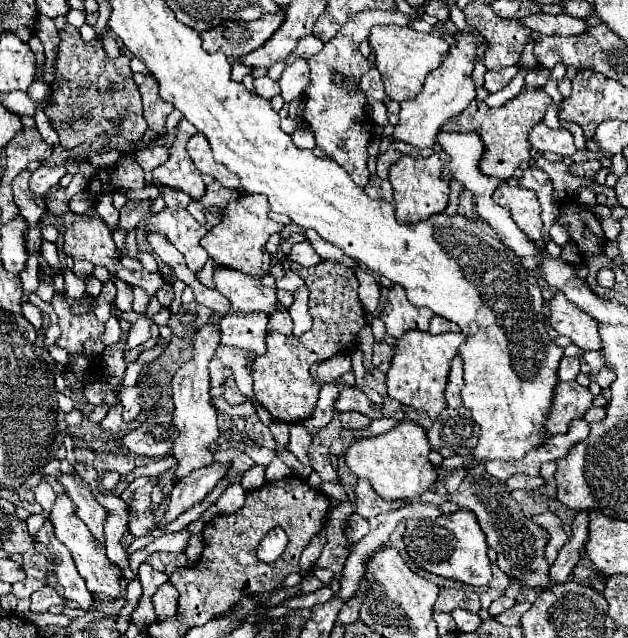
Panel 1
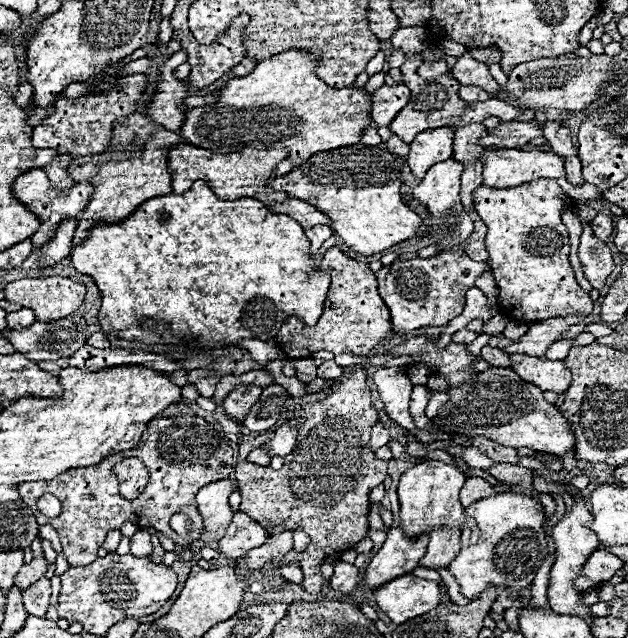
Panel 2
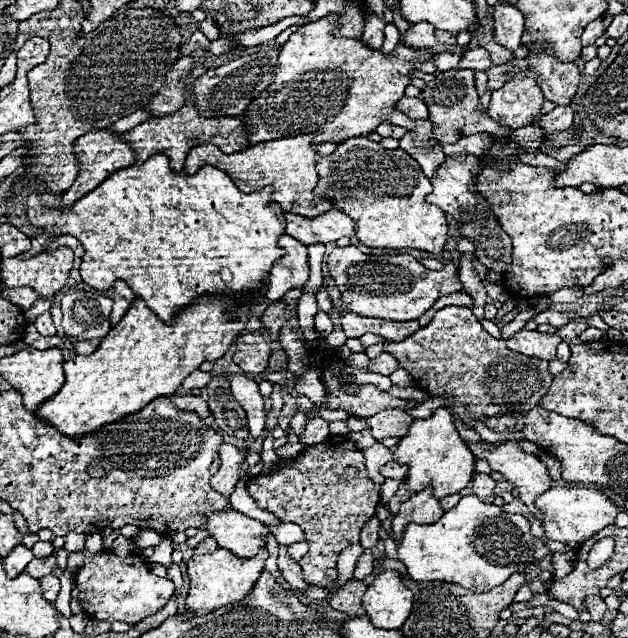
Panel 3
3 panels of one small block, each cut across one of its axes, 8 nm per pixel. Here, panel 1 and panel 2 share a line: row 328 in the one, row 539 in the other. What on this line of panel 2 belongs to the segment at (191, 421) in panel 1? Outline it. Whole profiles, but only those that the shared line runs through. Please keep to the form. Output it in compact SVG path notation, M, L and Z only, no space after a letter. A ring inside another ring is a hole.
M224 478L224 480L216 480L204 486L196 494L196 504L204 522L202 542L212 544L212 542L218 542L226 534L226 528L232 522L232 514L234 514L228 506L228 496L232 492L234 492L232 482Z

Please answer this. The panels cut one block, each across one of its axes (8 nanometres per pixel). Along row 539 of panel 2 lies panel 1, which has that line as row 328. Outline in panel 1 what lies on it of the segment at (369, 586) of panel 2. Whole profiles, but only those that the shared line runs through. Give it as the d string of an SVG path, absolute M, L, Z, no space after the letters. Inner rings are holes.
M394 284L388 292L388 300L386 300L386 306L384 310L380 312L380 318L382 322L386 324L386 332L394 338L400 338L406 330L428 330L428 324L430 324L430 318L434 314L430 310L422 310L422 308L414 308L402 286Z

